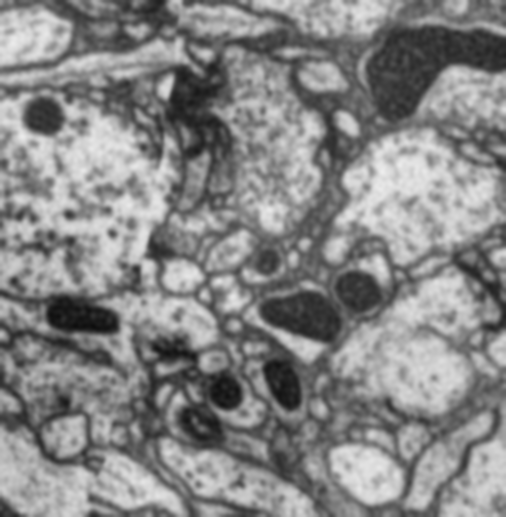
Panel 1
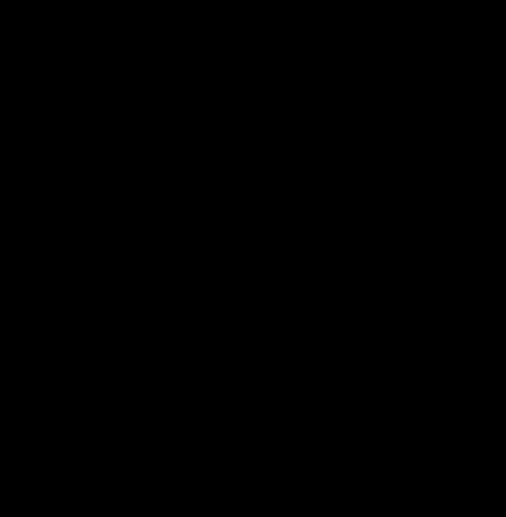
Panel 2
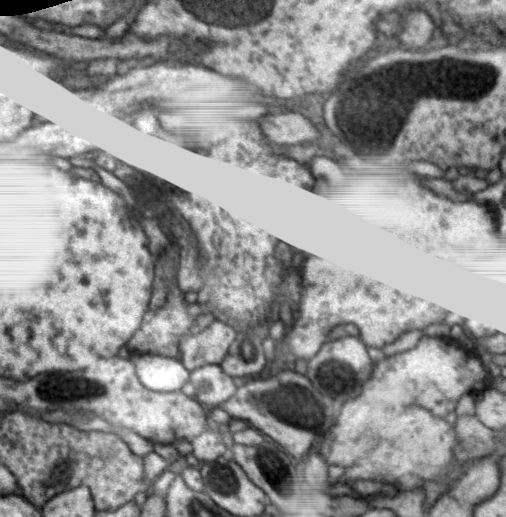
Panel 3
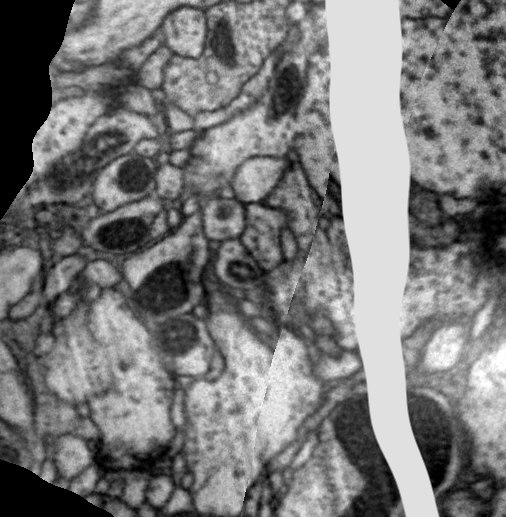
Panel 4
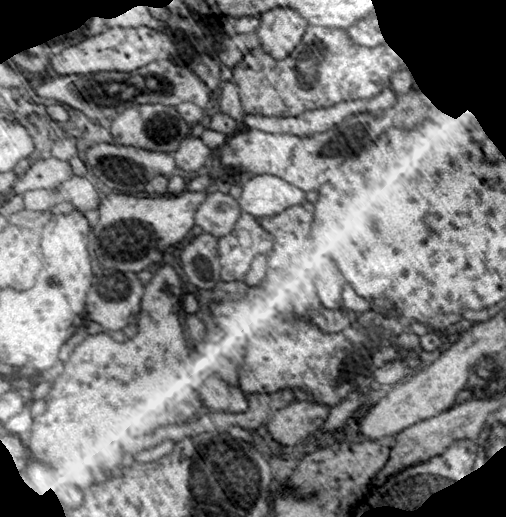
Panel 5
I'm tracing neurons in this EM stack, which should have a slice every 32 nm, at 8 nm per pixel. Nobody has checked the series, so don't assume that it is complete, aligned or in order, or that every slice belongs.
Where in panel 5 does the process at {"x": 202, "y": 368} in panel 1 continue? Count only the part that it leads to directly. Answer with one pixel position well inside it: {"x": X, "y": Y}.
{"x": 192, "y": 153}

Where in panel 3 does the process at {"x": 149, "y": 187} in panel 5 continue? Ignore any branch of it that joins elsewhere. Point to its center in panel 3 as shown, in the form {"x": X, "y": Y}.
{"x": 250, "y": 437}

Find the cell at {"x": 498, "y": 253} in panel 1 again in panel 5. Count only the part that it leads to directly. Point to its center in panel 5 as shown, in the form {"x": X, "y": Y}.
{"x": 9, "y": 402}

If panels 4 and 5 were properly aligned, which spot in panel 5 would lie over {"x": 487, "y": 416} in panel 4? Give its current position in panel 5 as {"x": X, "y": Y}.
{"x": 295, "y": 506}

